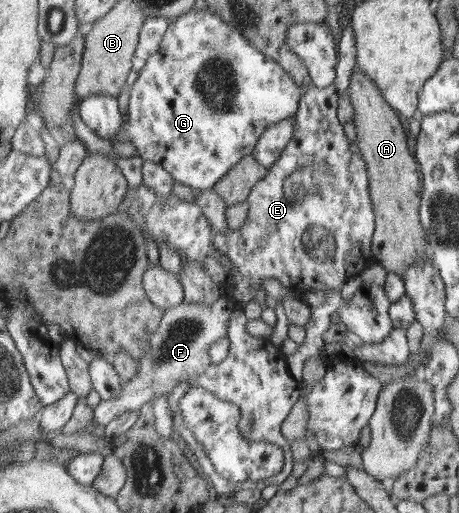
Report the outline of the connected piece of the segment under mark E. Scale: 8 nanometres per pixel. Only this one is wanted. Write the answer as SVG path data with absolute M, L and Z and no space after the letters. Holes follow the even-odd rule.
M348 26L343 30L340 45L338 64L338 76L335 83L327 89L314 87L304 94L304 98L300 102L300 108L295 115L297 121L297 132L293 136L293 140L287 148L285 148L282 156L275 164L268 167L268 175L259 180L252 188L251 194L247 196L247 204L249 204L249 216L245 220L245 224L239 229L230 229L227 233L216 233L213 241L214 247L231 260L234 269L231 274L233 282L233 297L237 300L237 304L241 308L249 300L253 300L253 294L249 288L253 284L259 286L263 284L263 278L275 278L281 286L287 288L295 288L301 292L310 290L310 288L319 288L324 292L338 288L341 290L345 286L345 282L353 276L359 275L367 266L374 261L374 232L376 231L377 216L373 208L372 196L370 193L370 170L367 161L363 159L359 152L356 142L351 142L343 130L343 124L339 124L337 118L337 110L339 110L339 98L349 91L351 87L351 74L357 64L357 39L353 27ZM311 162L311 180L285 180L289 174L293 174L297 168L307 166ZM311 212L319 224L317 226L325 226L325 230L331 230L331 234L337 240L337 250L335 250L335 258L327 260L321 270L319 264L315 266L315 260L309 258L309 254L305 252L305 242L303 236L307 232L307 228L311 228Z

